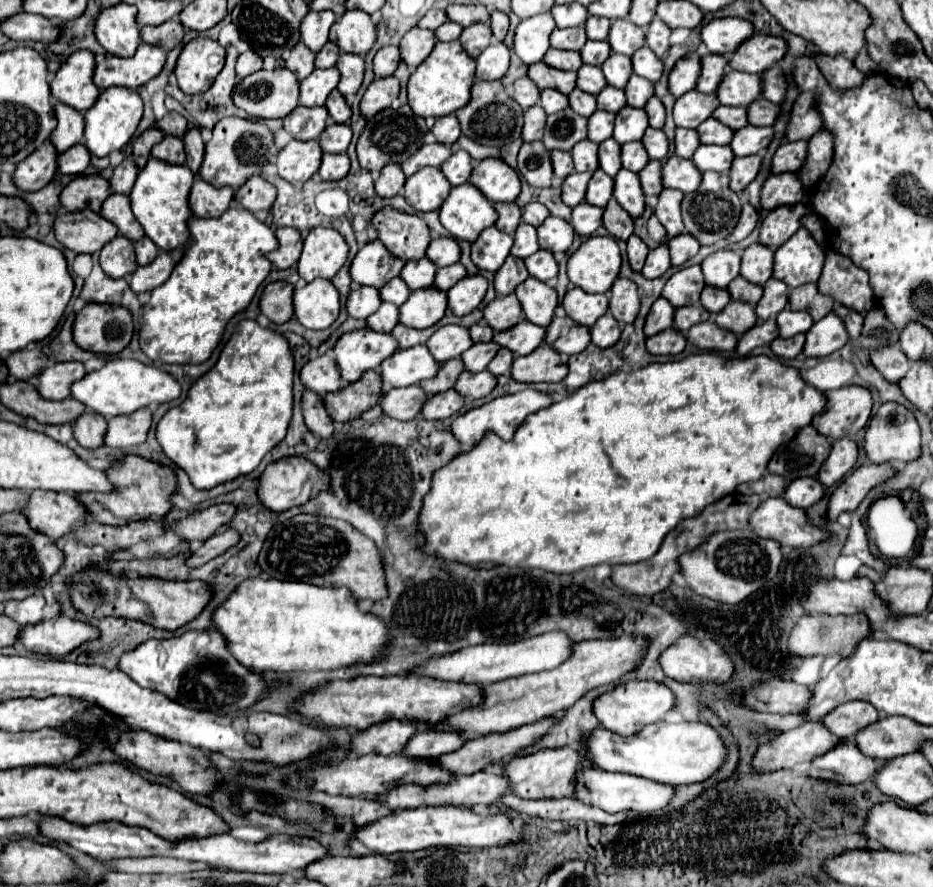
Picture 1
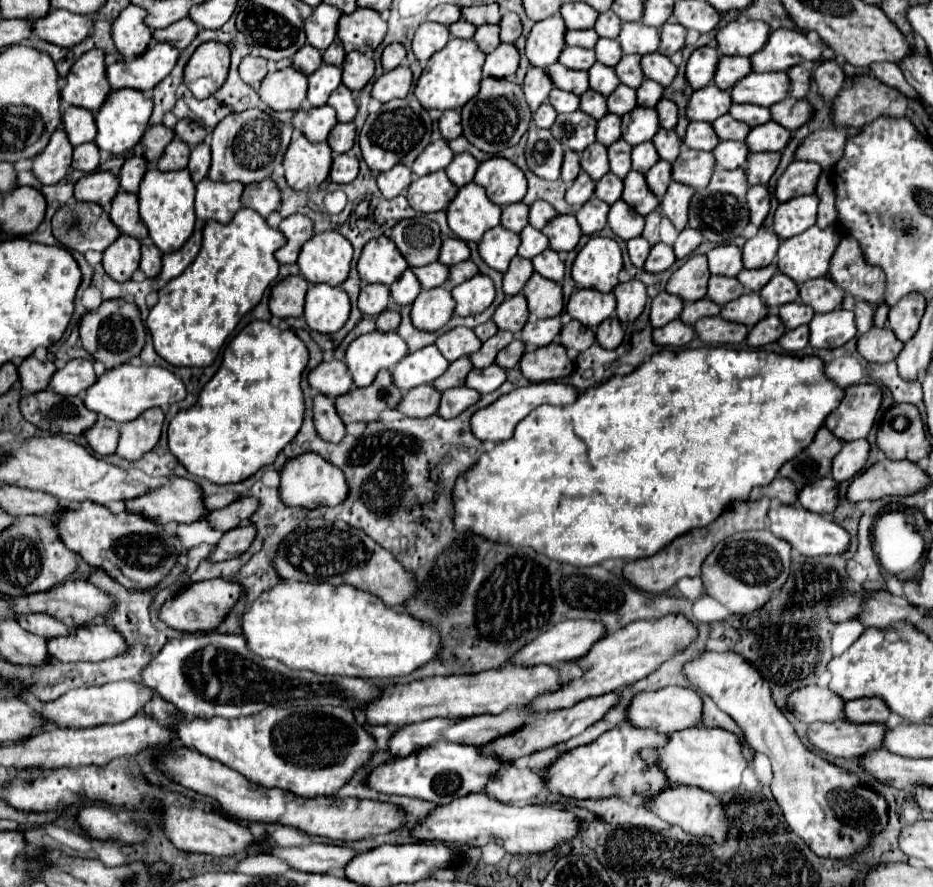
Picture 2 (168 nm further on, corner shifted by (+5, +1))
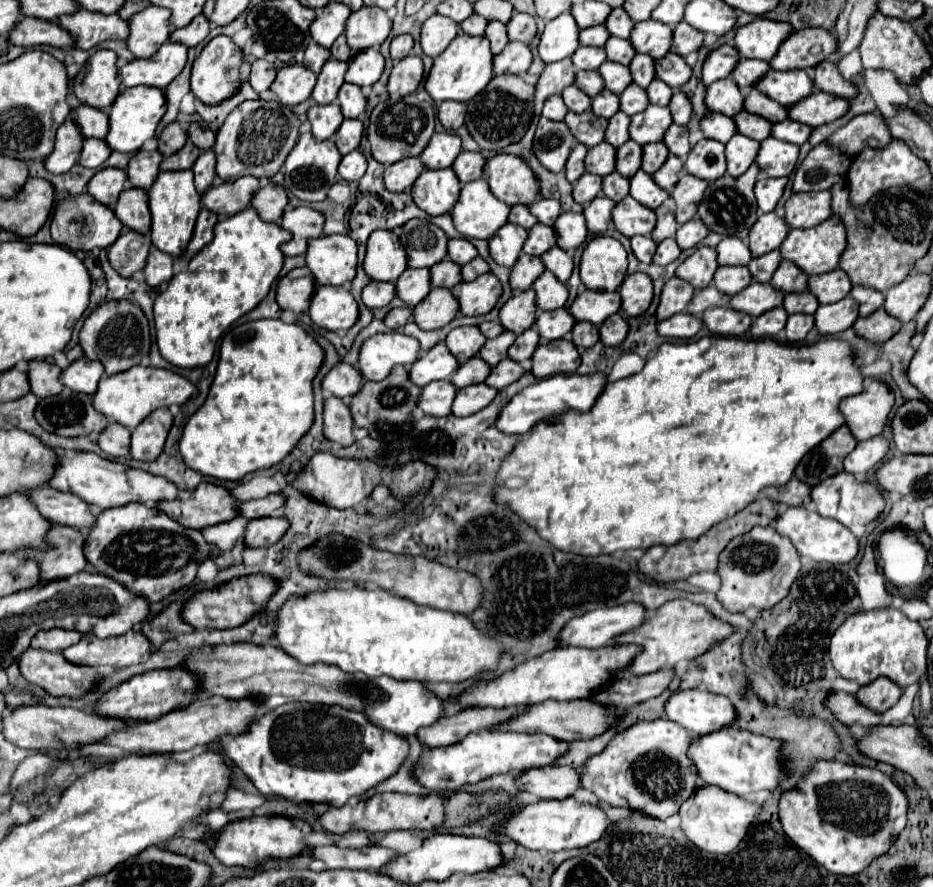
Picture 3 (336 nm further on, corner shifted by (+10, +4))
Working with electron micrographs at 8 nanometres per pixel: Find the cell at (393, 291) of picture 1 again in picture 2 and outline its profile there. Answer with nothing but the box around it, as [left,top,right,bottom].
[391,269,421,305]

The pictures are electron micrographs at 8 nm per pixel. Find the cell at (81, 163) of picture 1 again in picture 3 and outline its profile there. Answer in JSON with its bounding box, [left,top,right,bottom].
[80,138,112,168]

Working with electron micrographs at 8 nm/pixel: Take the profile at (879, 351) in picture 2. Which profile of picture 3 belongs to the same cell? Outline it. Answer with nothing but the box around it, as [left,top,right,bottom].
[854,308,902,342]

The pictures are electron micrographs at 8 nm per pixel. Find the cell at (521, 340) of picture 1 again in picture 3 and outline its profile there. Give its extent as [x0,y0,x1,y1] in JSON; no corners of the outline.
[536,308,576,340]

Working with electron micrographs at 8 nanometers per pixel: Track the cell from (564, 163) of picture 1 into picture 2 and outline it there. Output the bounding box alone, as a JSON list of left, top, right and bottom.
[561,151,581,185]

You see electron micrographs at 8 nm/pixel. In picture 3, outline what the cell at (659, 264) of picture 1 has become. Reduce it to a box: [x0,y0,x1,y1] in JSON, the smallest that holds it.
[654,238,680,266]

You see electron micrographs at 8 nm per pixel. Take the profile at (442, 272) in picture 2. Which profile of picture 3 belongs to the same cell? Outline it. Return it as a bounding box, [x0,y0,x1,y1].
[430,258,462,288]

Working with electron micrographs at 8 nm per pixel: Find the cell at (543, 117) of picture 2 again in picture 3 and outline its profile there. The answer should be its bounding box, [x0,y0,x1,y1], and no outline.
[542,94,568,120]

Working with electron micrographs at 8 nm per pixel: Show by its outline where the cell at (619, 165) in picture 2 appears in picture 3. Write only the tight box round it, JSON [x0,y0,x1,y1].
[616,142,642,178]

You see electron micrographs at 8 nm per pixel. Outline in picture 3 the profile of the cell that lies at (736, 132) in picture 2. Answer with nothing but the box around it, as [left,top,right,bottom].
[734,110,772,140]

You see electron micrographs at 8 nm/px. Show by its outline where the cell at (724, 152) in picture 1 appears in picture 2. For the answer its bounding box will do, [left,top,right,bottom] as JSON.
[713,141,749,169]

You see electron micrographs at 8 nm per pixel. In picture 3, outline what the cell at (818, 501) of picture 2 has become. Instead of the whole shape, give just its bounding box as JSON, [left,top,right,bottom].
[812,472,886,526]

